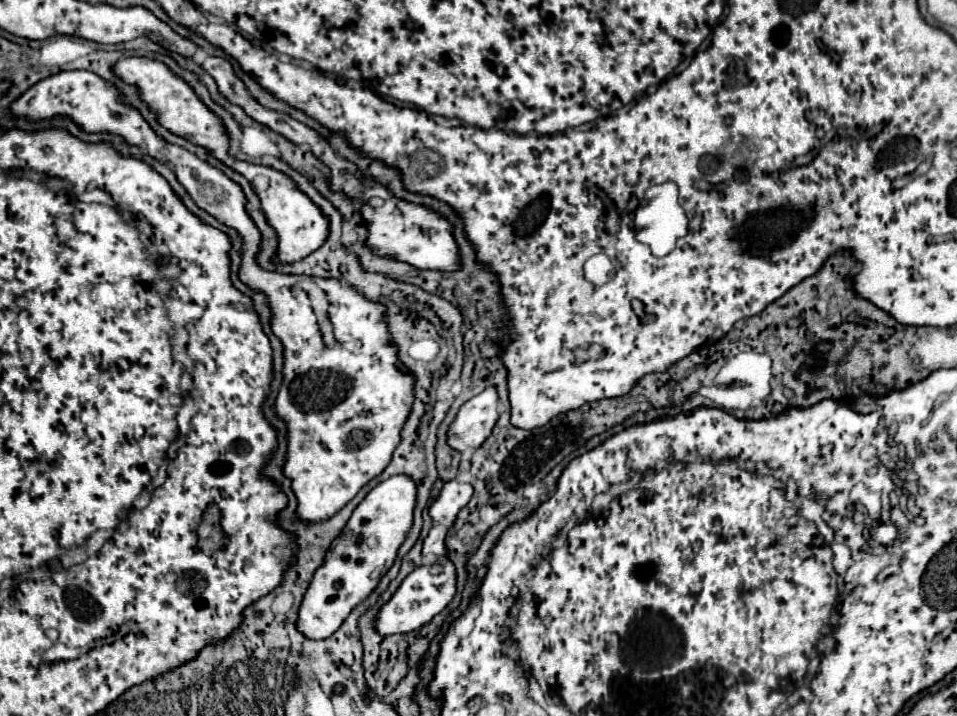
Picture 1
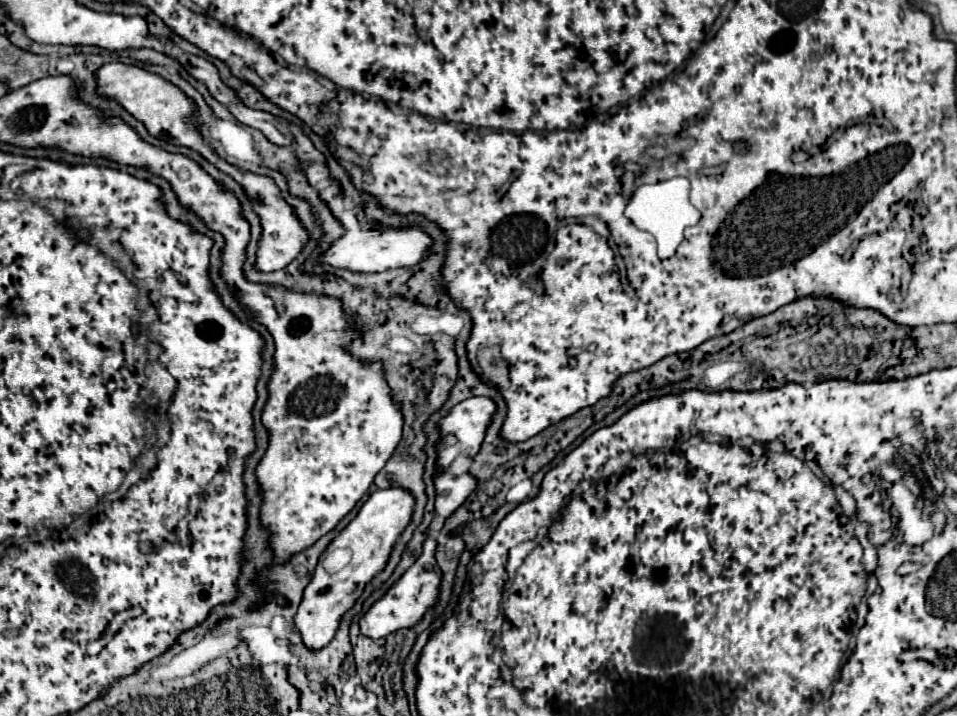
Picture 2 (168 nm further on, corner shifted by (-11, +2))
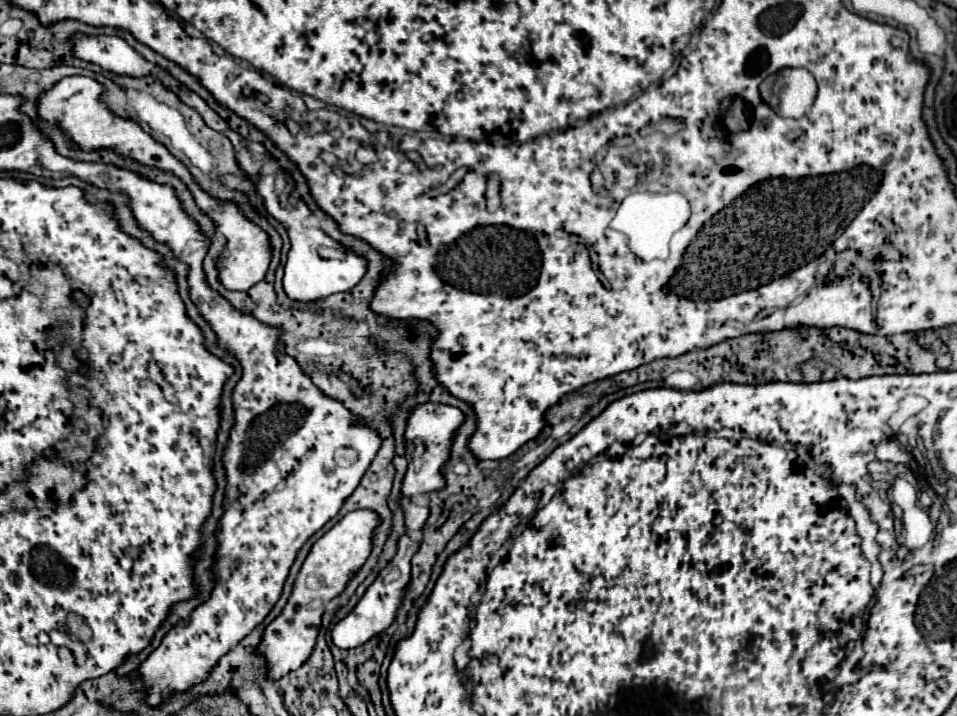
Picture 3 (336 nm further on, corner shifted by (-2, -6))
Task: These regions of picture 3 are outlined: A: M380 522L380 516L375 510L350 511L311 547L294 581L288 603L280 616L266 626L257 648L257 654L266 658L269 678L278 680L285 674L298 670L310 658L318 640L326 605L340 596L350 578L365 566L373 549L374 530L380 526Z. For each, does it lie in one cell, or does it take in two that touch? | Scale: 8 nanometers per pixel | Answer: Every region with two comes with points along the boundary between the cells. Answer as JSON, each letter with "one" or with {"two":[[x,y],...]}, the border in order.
{"A":"one"}

